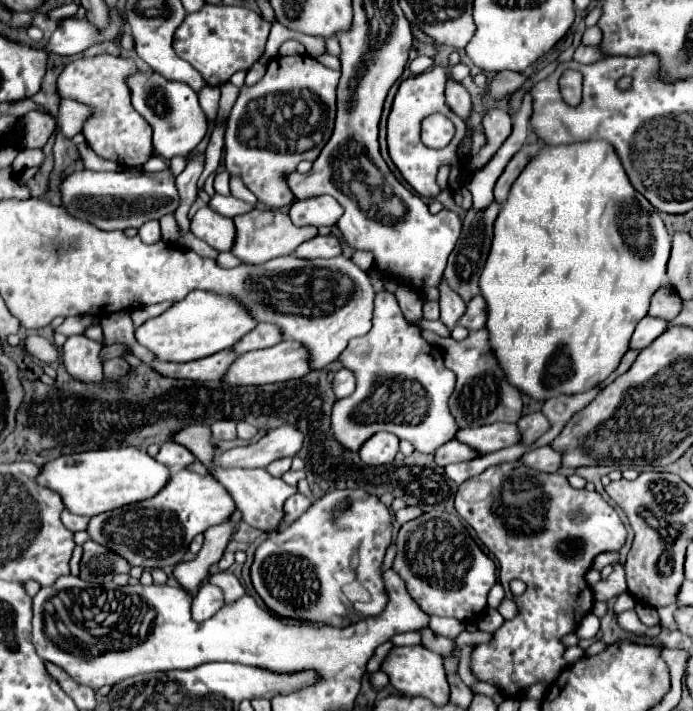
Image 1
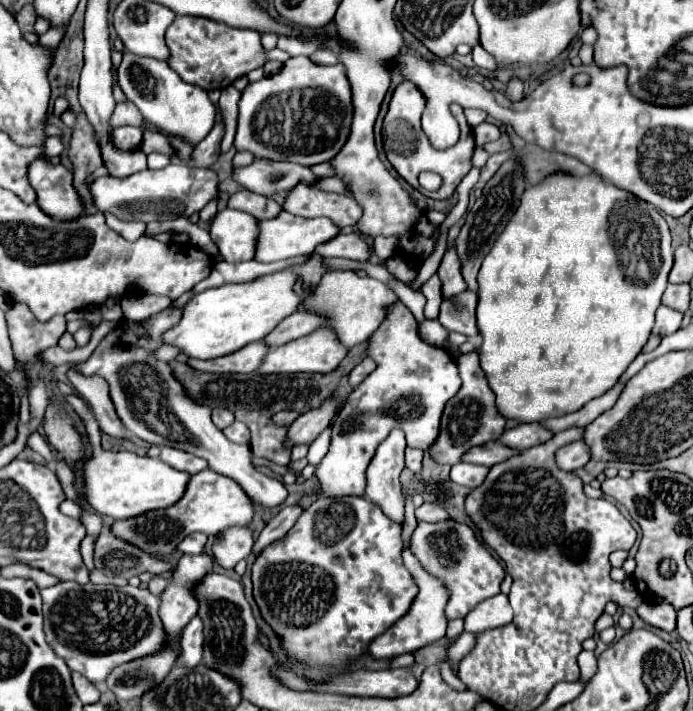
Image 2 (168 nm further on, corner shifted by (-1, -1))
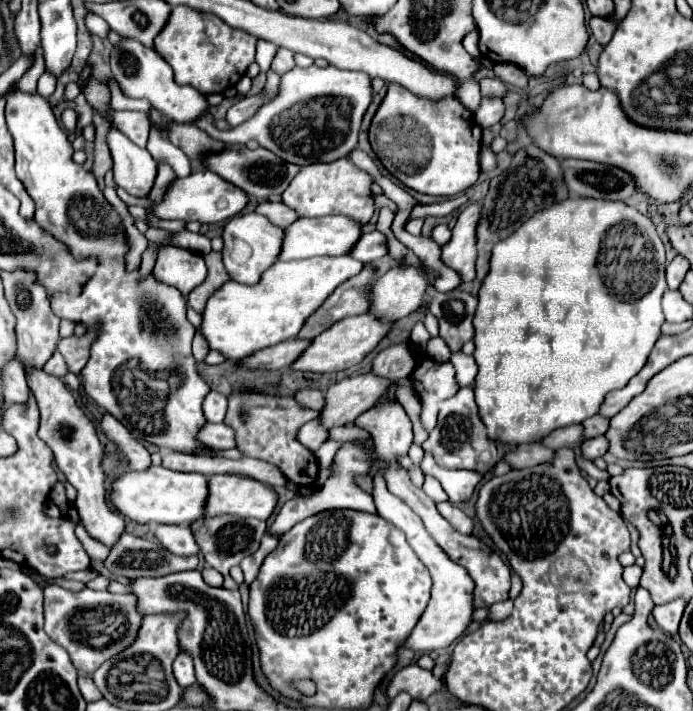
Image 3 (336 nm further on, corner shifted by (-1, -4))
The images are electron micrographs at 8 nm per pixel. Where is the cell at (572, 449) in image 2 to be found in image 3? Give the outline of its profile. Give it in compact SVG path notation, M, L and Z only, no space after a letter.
M597 436L597 438L589 438L587 442L583 442L583 456L589 460L595 460L599 456L607 454L607 436Z

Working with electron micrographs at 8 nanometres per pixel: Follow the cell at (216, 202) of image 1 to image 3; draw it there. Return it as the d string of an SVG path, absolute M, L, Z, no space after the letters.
M263 202L257 206L257 214L267 216L275 226L291 226L291 222L295 222L299 216L295 214L295 210L289 210L289 206L283 206L283 202Z

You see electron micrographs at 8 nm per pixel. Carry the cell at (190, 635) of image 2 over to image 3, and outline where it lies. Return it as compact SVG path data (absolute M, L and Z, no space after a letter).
M179 654L173 662L173 674L175 674L175 680L177 684L183 688L183 686L193 686L197 680L195 680L195 670L193 670L193 662L191 662L191 656L189 654Z

